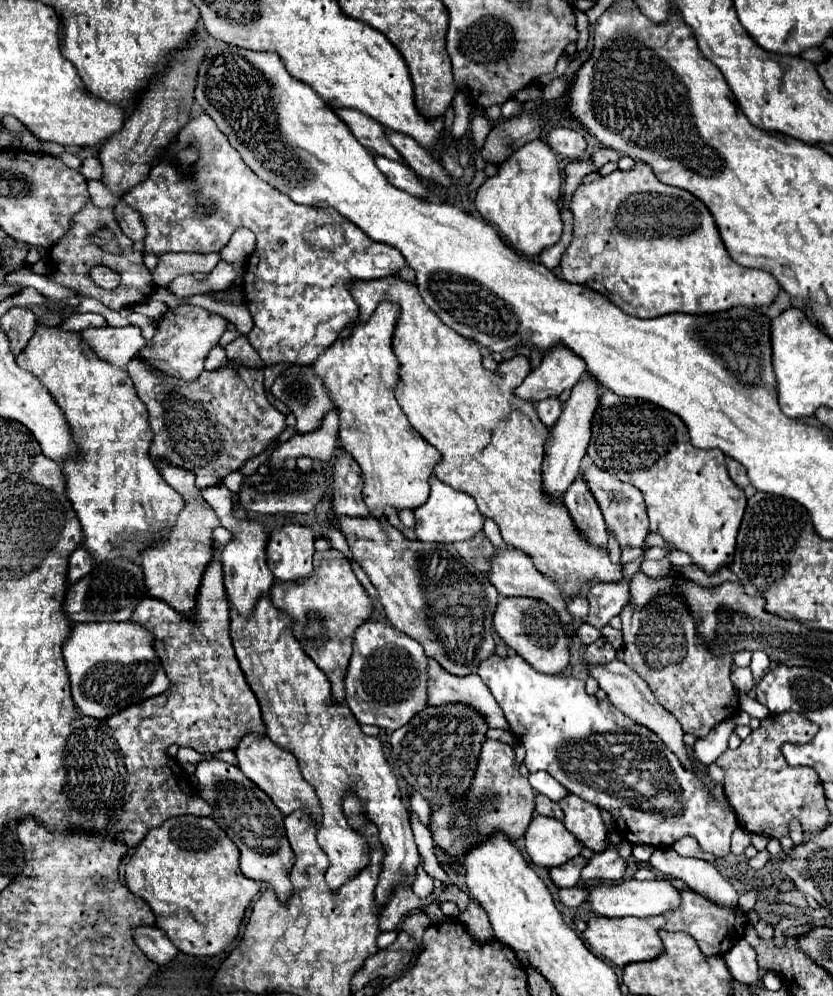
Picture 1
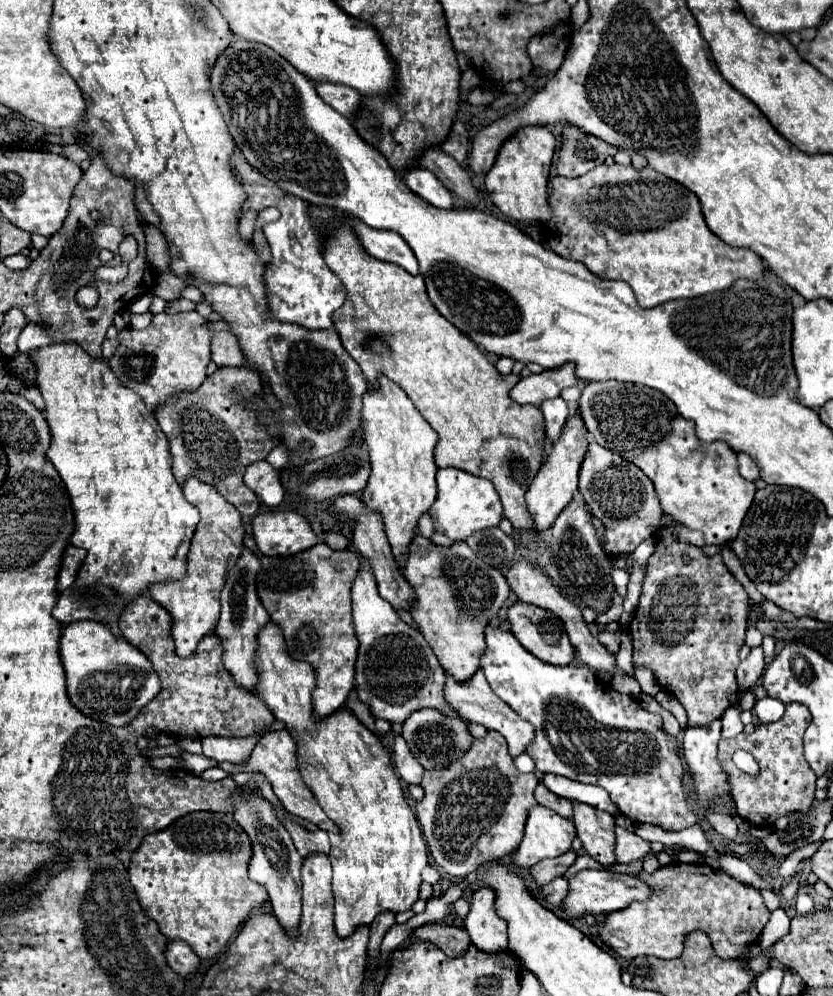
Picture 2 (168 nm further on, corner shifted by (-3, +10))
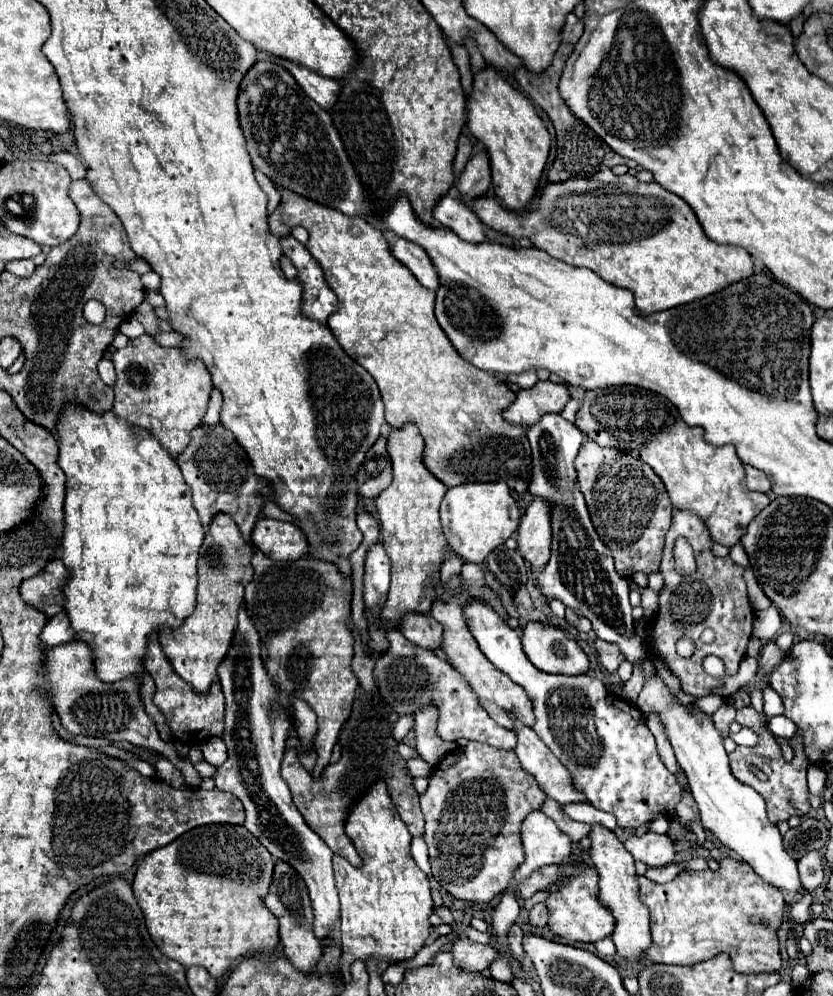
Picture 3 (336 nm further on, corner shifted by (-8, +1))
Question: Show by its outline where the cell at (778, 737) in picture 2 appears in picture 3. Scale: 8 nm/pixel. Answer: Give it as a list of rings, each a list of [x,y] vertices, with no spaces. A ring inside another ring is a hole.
[[[752,727],[758,733],[758,743],[754,747],[736,747],[730,753],[730,769],[732,775],[740,781],[750,785],[754,791],[758,791],[768,807],[768,819],[772,823],[780,823],[780,821],[788,821],[792,815],[806,815],[810,811],[810,803],[808,803],[808,785],[806,785],[806,771],[808,771],[808,759],[804,755],[804,747],[800,745],[800,737],[792,739],[790,745],[794,747],[794,759],[788,763],[782,757],[780,745],[776,743],[774,735],[766,729],[766,727]],[[752,767],[756,767],[758,771],[762,771],[768,781],[760,781]]]

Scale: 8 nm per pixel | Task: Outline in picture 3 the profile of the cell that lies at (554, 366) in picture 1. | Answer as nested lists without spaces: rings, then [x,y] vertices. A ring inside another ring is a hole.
[[[538,381],[534,387],[520,389],[520,393],[516,393],[514,403],[504,409],[504,419],[522,427],[530,427],[546,413],[560,413],[568,401],[570,393],[566,385]]]

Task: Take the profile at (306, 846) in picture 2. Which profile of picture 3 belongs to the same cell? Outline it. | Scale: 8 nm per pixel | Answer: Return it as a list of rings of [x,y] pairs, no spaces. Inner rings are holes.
[[[240,607],[234,641],[230,645],[228,657],[218,667],[218,675],[222,693],[226,697],[226,727],[222,741],[228,747],[228,761],[216,767],[216,773],[212,777],[214,785],[222,791],[230,791],[244,803],[244,827],[274,855],[274,859],[286,861],[298,871],[308,887],[308,895],[314,907],[314,933],[320,941],[330,939],[334,925],[340,919],[340,901],[332,871],[334,853],[304,823],[300,811],[292,801],[290,789],[280,775],[290,721],[284,711],[280,711],[278,707],[272,709],[278,689],[264,669],[258,631],[254,629],[254,623],[246,615],[244,607]]]

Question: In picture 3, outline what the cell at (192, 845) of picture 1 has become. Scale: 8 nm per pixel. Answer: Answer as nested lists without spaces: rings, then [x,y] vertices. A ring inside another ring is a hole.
[[[202,825],[202,827],[196,827],[184,835],[180,835],[176,841],[168,843],[166,847],[160,847],[152,853],[148,853],[142,863],[138,865],[136,869],[136,875],[134,875],[134,883],[132,883],[132,889],[134,889],[134,895],[136,895],[136,901],[144,913],[144,923],[148,927],[148,933],[152,937],[152,941],[156,943],[156,947],[160,947],[160,951],[164,955],[168,955],[170,959],[176,959],[180,965],[184,967],[192,967],[192,965],[202,965],[208,969],[208,973],[216,979],[224,977],[232,965],[238,961],[238,959],[244,959],[244,957],[252,957],[252,955],[258,955],[258,953],[272,953],[278,945],[278,919],[266,909],[264,905],[264,897],[268,893],[268,887],[272,883],[272,871],[274,871],[274,857],[260,845],[260,841],[256,837],[252,837],[252,833],[246,831],[246,827],[242,825]]]

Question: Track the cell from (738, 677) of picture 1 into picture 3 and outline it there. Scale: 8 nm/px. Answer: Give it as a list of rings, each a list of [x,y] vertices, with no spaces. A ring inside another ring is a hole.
[[[772,639],[772,641],[768,641],[768,643],[764,643],[764,647],[762,647],[762,653],[760,653],[760,657],[758,657],[758,675],[762,677],[762,675],[770,675],[770,671],[776,667],[776,665],[780,665],[780,661],[784,661],[786,659],[786,651],[782,651],[778,645],[776,645],[776,641]]]

